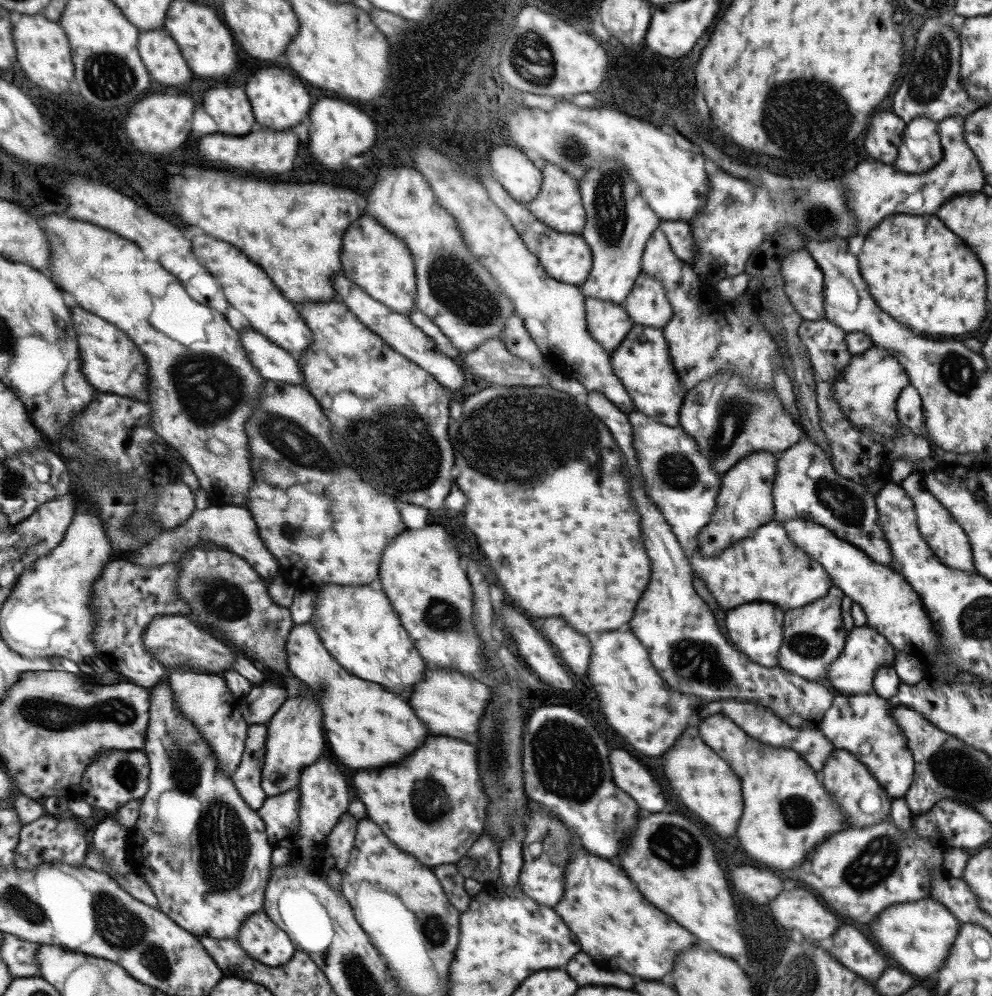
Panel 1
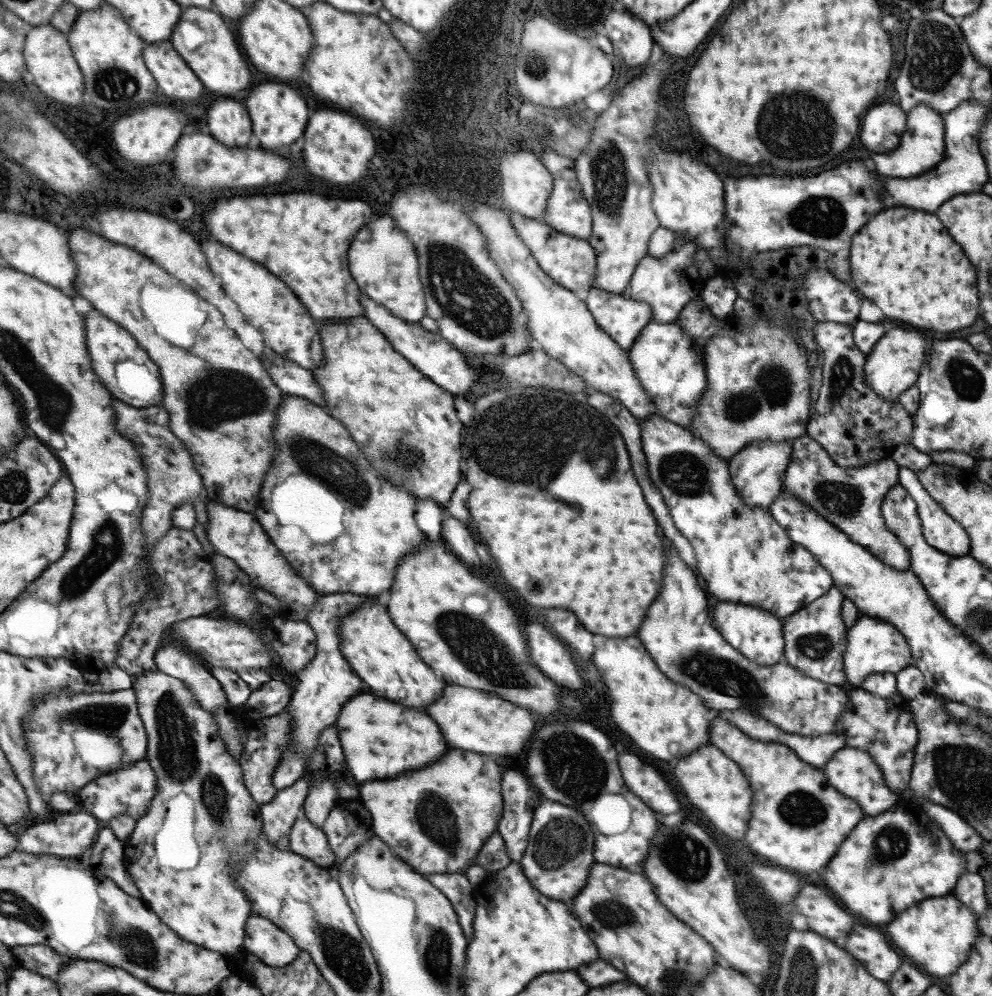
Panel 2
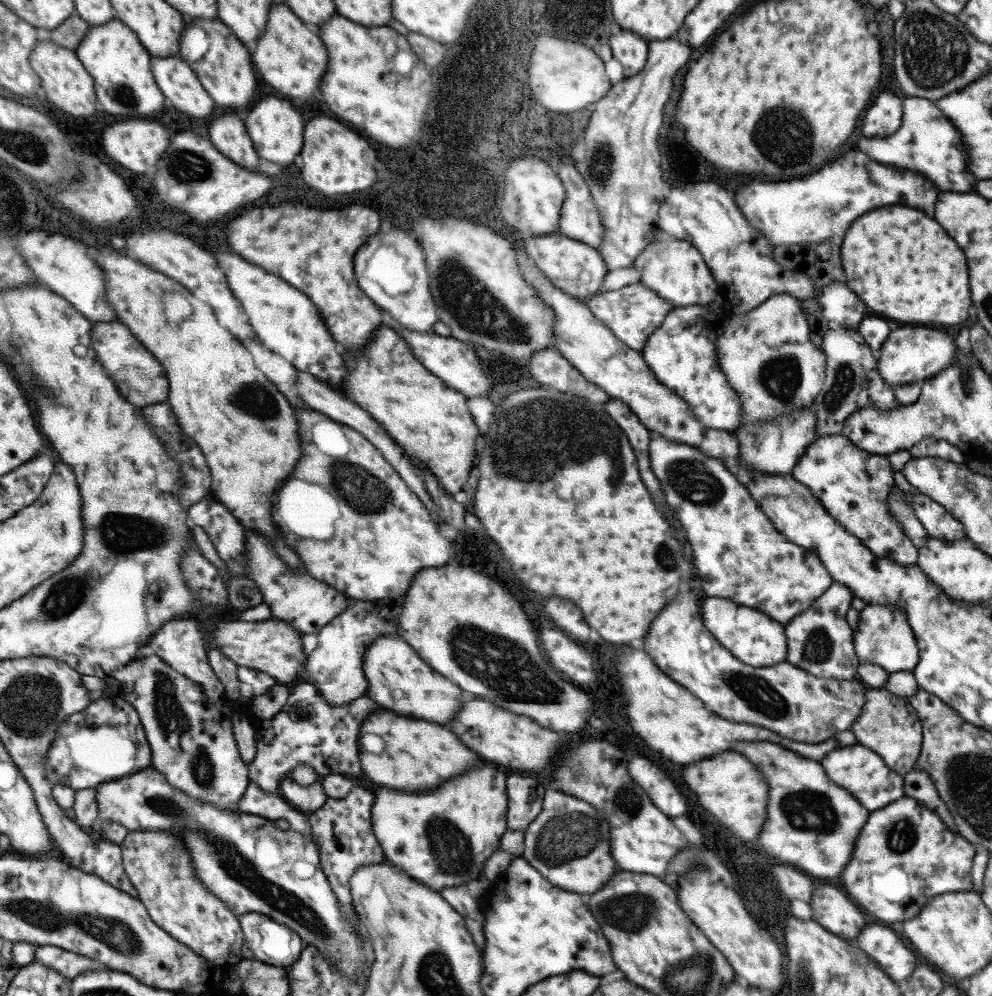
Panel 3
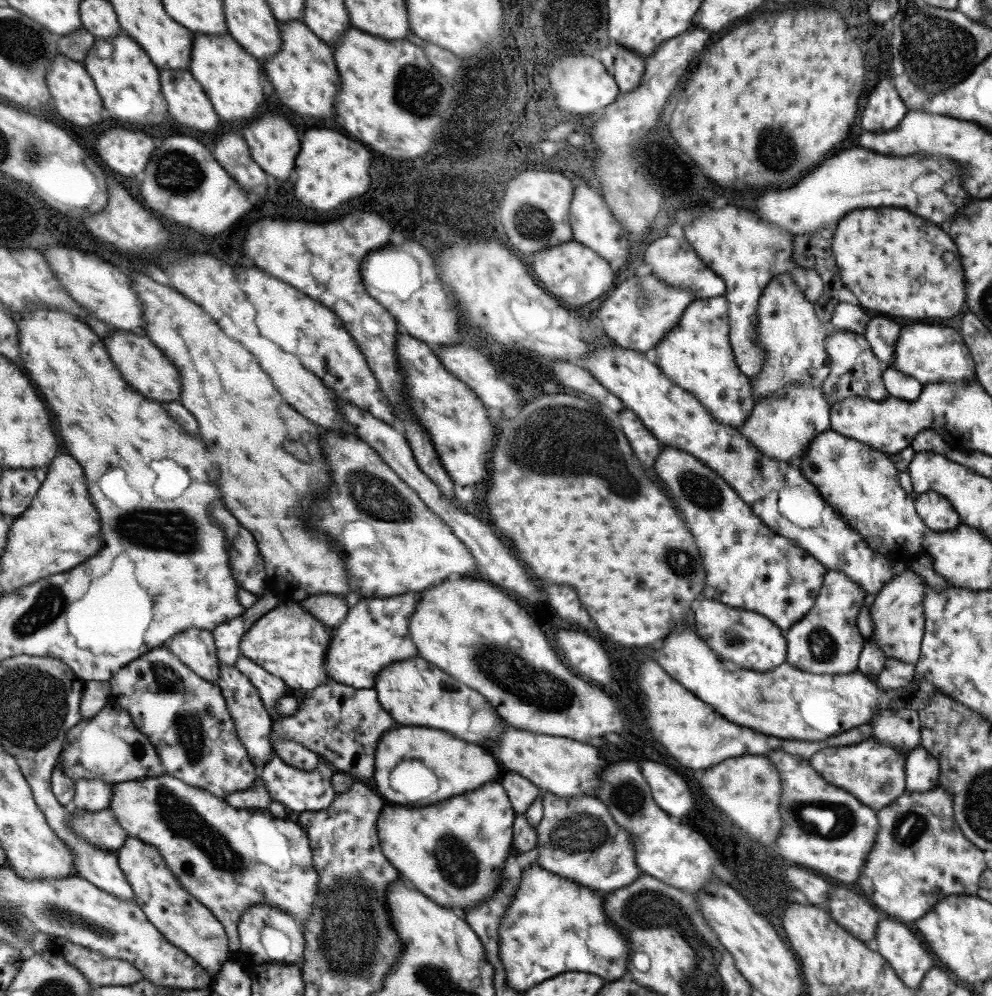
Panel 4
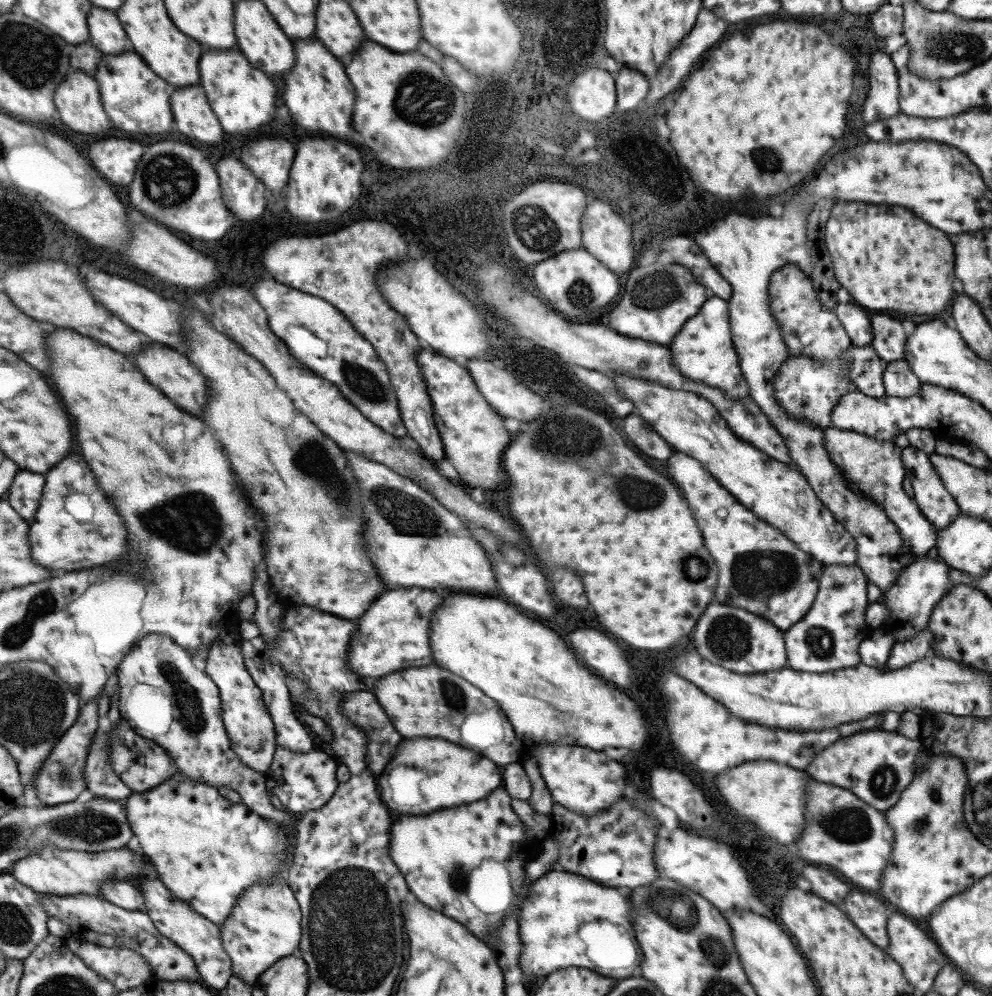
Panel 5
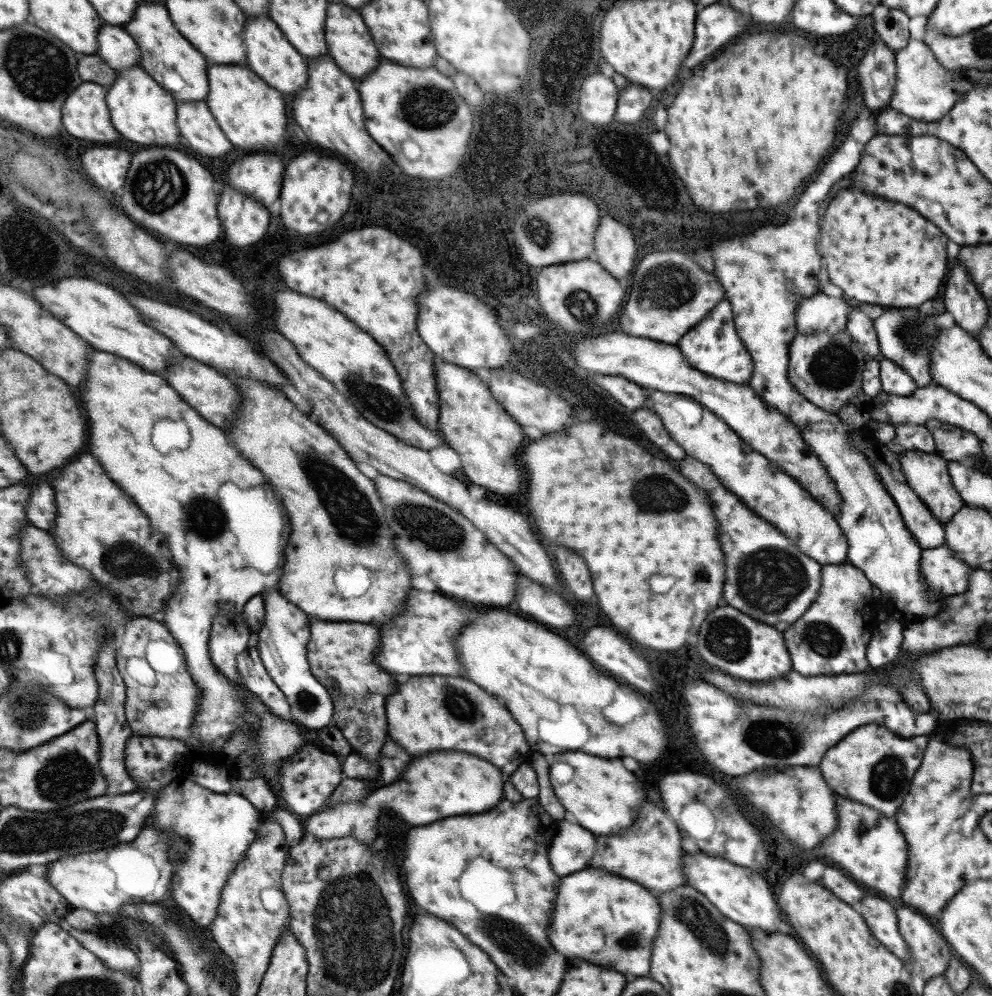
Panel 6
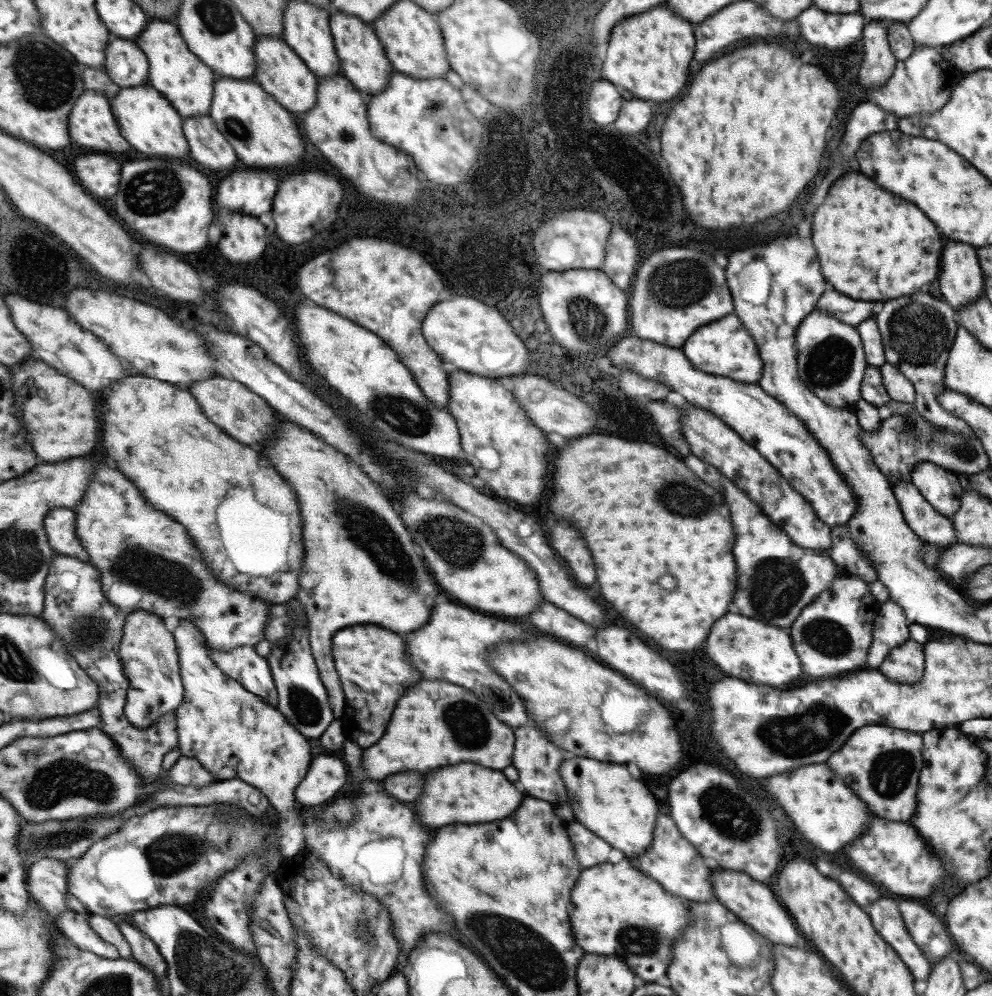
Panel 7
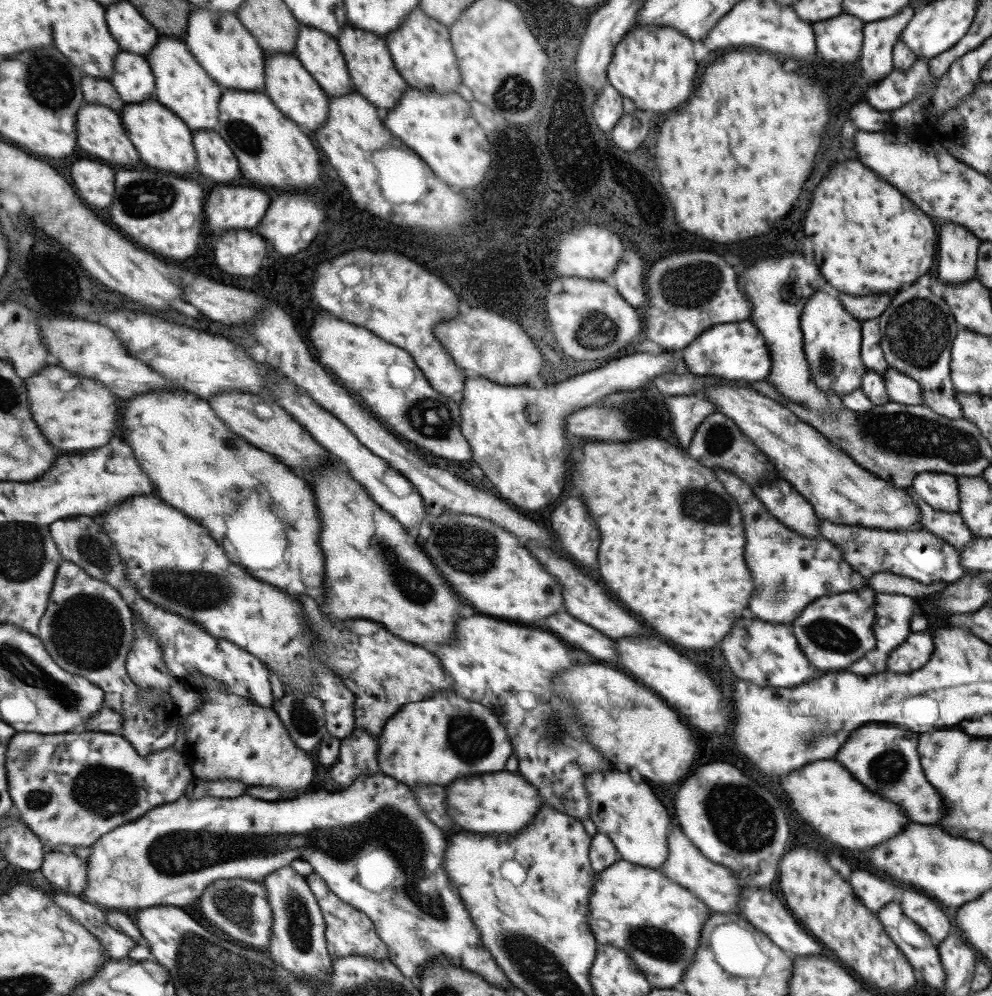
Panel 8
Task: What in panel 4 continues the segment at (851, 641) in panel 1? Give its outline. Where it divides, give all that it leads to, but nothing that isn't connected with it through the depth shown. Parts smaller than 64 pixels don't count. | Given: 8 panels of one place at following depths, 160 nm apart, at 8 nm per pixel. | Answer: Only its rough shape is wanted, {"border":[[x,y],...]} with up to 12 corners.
{"border":[[907,568],[868,608],[886,658],[918,661],[927,584]]}

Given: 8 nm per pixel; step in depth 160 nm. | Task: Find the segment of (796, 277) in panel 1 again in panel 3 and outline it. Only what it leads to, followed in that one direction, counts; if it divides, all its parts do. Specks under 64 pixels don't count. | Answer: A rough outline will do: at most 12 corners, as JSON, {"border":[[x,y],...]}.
{"border":[[840,282],[816,293],[830,325],[856,328],[865,306]]}

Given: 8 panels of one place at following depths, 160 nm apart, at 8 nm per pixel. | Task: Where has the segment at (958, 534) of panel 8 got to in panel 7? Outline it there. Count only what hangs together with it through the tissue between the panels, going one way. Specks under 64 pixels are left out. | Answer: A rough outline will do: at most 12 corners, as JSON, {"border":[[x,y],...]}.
{"border":[[910,481],[891,485],[905,524],[920,541],[959,543],[939,514]]}

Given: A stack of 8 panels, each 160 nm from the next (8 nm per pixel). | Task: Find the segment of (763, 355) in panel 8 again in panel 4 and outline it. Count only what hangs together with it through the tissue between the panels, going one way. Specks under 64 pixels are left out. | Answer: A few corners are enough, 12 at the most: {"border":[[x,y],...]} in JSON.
{"border":[[724,296],[695,299],[654,365],[711,418],[755,402],[729,344]]}

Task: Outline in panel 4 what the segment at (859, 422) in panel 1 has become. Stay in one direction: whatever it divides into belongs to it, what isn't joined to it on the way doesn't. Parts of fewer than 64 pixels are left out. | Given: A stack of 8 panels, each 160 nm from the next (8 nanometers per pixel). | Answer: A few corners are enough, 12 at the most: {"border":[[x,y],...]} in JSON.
{"border":[[901,328],[889,365],[922,385],[968,383],[973,360],[953,328]]}

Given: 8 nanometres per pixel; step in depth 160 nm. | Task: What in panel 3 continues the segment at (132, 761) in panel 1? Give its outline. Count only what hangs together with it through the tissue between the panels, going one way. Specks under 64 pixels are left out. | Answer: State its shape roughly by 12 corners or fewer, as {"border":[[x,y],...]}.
{"border":[[153,766],[98,789],[99,822],[183,840],[206,889],[332,956],[370,953],[313,838],[217,808]]}

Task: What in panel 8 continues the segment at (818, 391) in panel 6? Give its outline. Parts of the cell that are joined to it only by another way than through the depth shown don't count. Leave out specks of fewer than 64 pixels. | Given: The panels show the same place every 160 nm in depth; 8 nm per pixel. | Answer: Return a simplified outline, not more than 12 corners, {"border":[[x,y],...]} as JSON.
{"border":[[817,290],[799,322],[815,386],[841,398],[867,371],[861,321]]}

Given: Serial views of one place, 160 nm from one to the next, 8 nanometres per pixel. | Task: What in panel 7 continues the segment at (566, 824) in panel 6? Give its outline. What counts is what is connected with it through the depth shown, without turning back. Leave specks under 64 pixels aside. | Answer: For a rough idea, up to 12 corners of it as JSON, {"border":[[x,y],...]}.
{"border":[[575,820],[566,831],[582,869],[607,863],[610,844]]}

